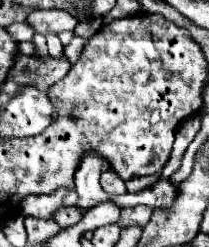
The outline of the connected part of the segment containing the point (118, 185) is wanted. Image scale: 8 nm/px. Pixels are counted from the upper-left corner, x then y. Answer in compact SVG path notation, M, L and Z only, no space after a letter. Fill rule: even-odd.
M107 170L101 174L101 186L107 194L125 194L125 182L117 178L117 174L113 170Z

